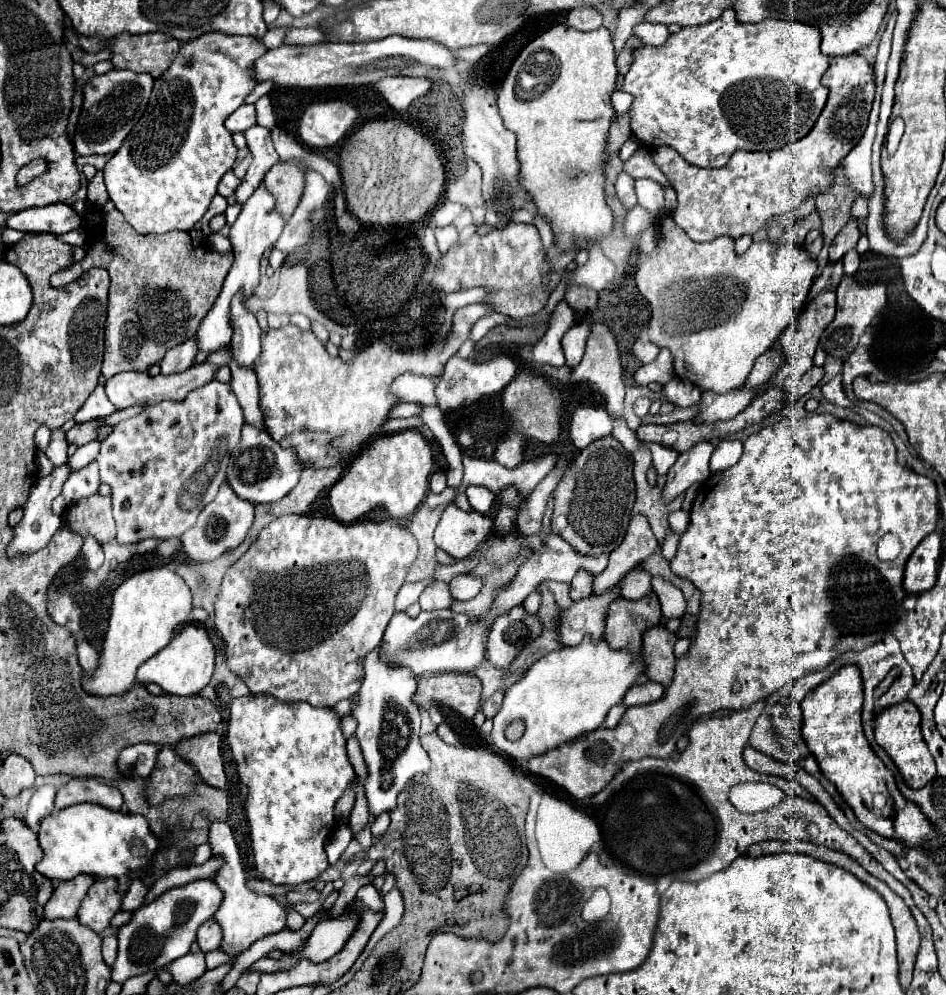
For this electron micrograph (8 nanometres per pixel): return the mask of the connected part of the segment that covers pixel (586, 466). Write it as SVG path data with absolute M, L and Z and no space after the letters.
M603 437L587 445L565 471L555 489L553 531L567 539L579 555L603 555L617 549L627 533L635 503L633 457L615 437Z

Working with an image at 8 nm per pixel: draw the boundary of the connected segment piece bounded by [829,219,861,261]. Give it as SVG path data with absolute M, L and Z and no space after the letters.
M849 219L849 223L837 233L837 237L833 239L833 243L831 243L831 247L829 247L829 261L837 261L837 259L841 259L847 251L855 249L859 237L861 237L859 221L857 221L857 219Z

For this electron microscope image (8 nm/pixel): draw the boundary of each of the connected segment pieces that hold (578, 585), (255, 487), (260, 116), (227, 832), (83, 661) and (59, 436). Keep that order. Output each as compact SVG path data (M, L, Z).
M580 569L570 582L569 595L573 601L585 599L591 595L591 585L593 585L593 575L589 571Z
M243 425L243 437L241 443L231 453L231 463L227 469L227 483L231 489L245 501L251 503L273 503L287 495L299 481L301 473L305 469L305 463L297 459L295 449L283 449L279 443L275 443L269 433L259 431L251 425Z
M261 97L261 99L257 101L257 123L259 123L261 127L267 127L267 129L271 129L271 127L275 125L273 107L271 107L271 103L269 103L267 97Z
M211 821L209 843L213 847L213 855L223 855L223 859L225 859L225 867L213 875L215 883L221 887L221 891L225 895L219 911L215 913L215 921L219 921L219 925L223 927L221 949L231 951L231 953L239 953L239 951L247 949L259 937L285 929L289 905L283 905L277 899L267 897L267 895L257 895L245 885L241 855L239 855L239 849L235 845L235 837L233 837L231 827L223 821Z
M77 637L77 651L79 651L79 665L85 673L95 673L99 667L99 653L83 639Z
M59 429L53 431L51 443L49 443L45 455L49 457L53 467L59 467L59 465L67 463L67 441L65 441L65 433L63 431L59 431Z

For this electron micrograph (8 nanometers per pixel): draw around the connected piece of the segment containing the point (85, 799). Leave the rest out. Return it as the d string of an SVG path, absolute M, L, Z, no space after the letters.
M81 777L71 779L57 791L55 809L65 809L77 803L97 803L113 811L119 811L123 807L123 795L119 793L117 787L99 783L93 777Z

